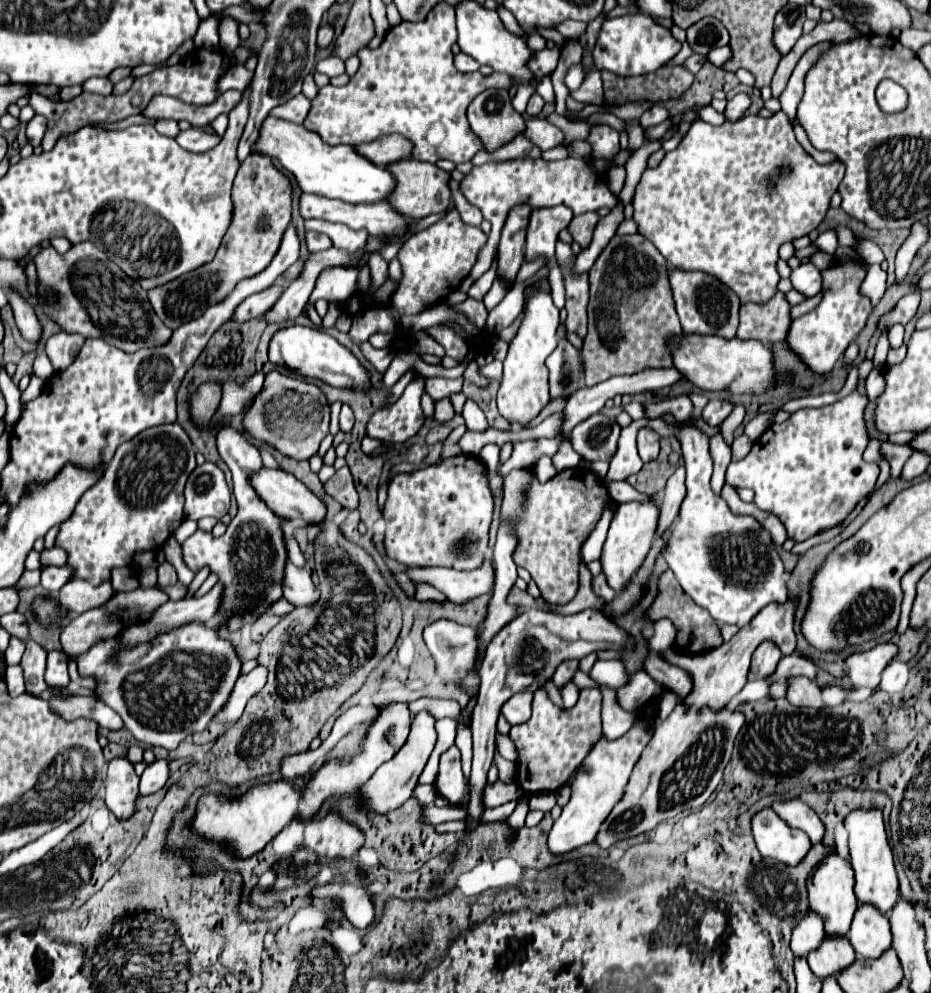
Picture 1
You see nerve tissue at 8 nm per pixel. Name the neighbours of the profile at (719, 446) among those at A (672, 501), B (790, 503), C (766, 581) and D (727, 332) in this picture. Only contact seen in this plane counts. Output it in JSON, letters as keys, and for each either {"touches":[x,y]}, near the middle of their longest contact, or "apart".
{"A":"apart","B":{"touches":[726,471]},"C":{"touches":[711,469]},"D":"apart"}

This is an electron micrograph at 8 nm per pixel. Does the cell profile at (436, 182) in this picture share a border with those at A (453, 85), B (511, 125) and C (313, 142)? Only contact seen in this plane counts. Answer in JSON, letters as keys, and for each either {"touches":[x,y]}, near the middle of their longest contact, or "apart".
{"A":{"touches":[423,160]},"B":"apart","C":{"touches":[396,180]}}

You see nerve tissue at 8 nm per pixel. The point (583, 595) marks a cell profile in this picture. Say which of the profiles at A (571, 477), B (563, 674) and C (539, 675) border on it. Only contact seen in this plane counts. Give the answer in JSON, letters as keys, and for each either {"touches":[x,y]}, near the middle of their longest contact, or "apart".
{"A":{"touches":[565,602]},"B":"apart","C":{"touches":[575,612]}}

